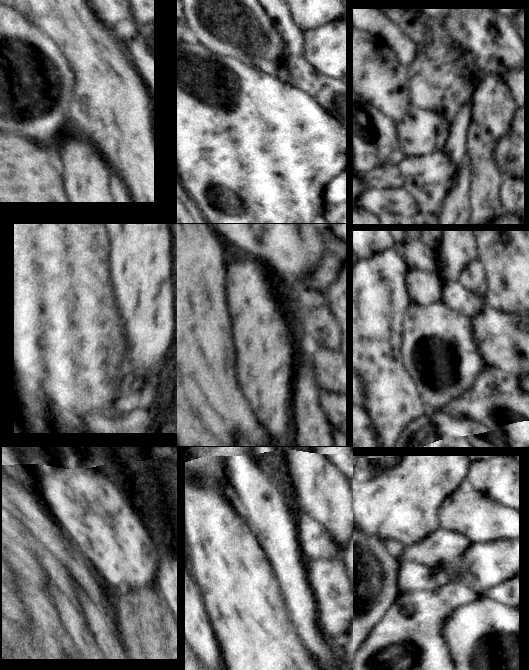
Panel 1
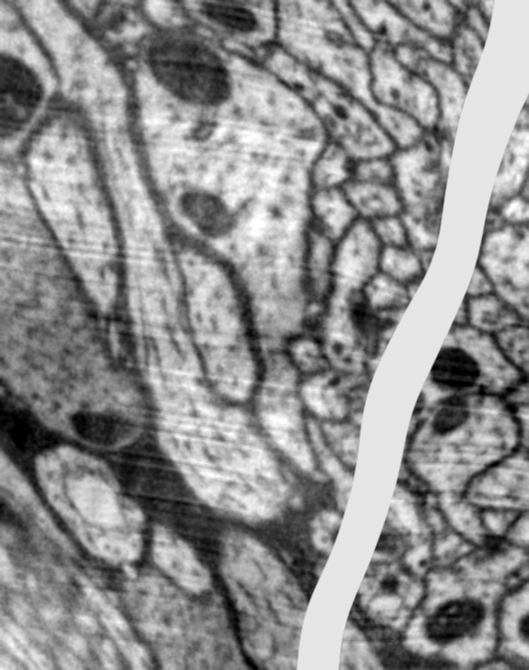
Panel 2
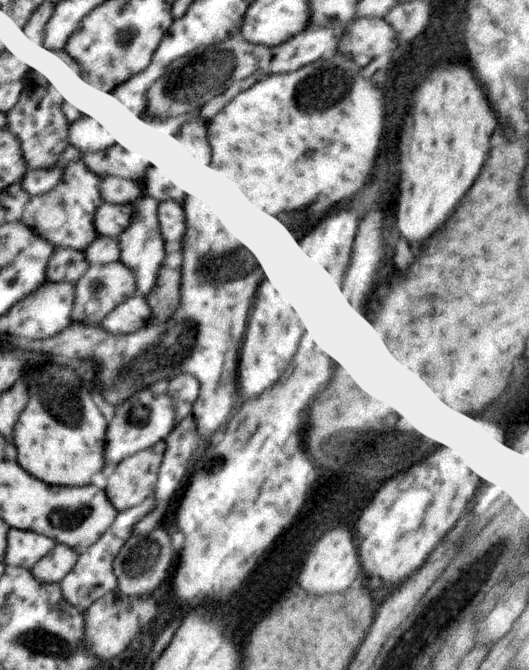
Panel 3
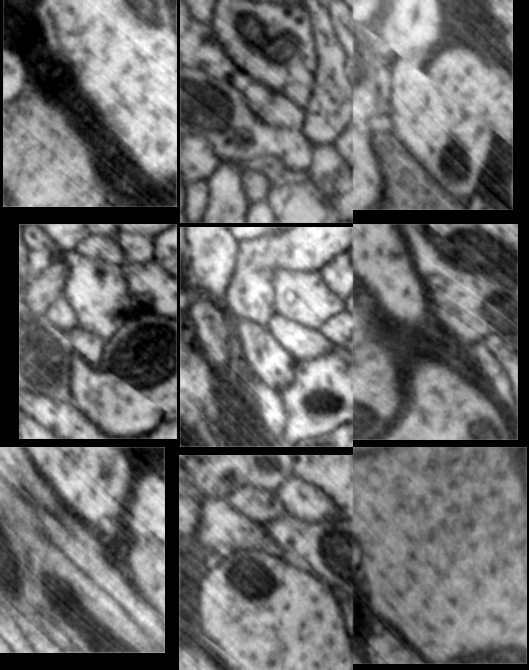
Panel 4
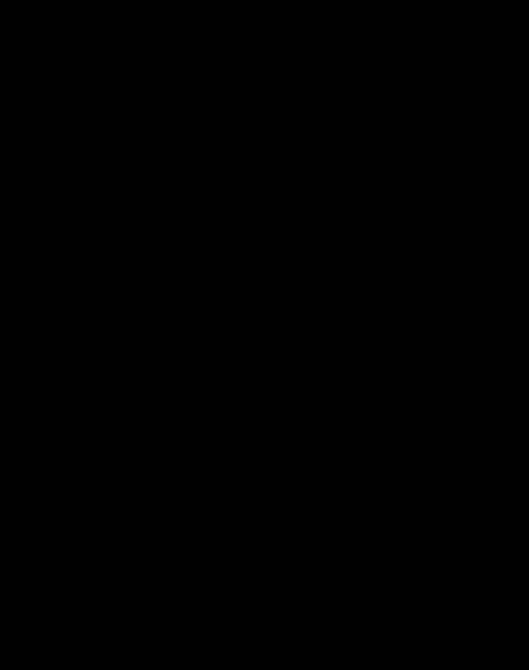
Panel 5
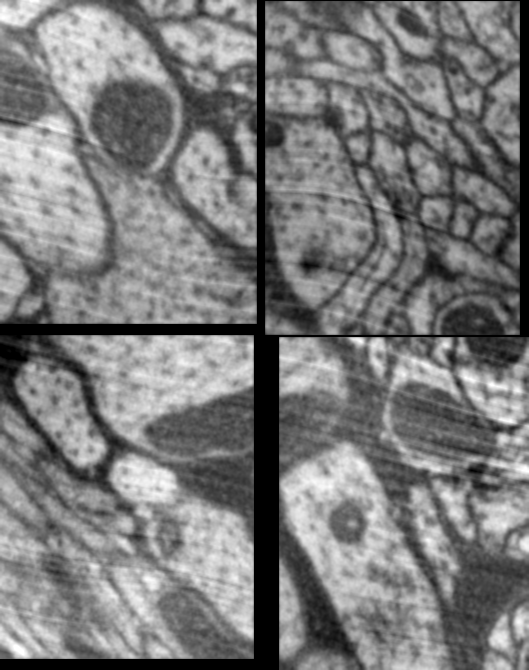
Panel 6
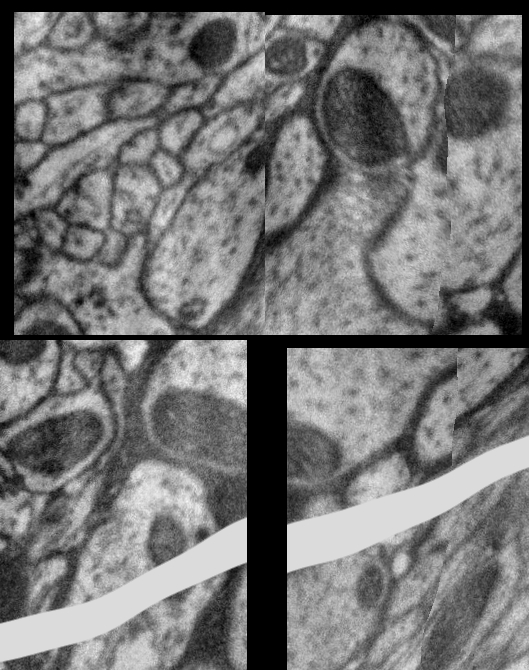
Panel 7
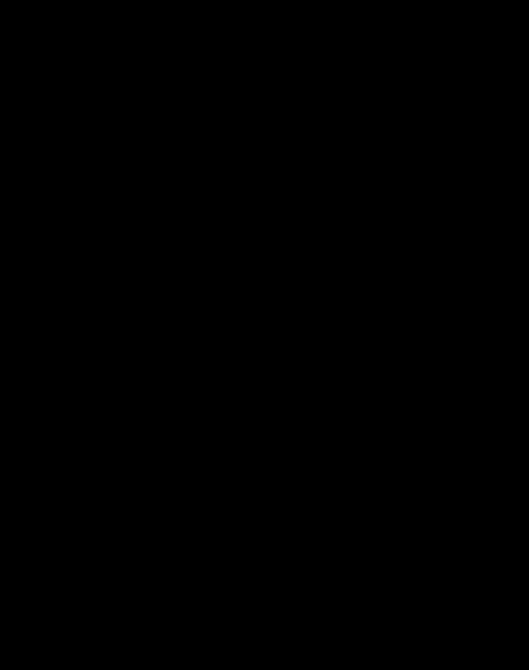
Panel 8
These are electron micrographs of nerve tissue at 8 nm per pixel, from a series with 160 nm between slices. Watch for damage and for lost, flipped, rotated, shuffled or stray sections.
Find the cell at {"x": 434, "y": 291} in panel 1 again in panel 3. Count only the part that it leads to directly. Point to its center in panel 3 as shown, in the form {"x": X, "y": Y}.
{"x": 135, "y": 315}

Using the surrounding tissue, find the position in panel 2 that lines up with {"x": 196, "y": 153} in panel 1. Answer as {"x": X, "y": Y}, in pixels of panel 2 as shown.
{"x": 173, "y": 146}

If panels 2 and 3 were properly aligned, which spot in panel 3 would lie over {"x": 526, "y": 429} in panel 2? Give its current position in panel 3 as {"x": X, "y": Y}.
{"x": 9, "y": 451}

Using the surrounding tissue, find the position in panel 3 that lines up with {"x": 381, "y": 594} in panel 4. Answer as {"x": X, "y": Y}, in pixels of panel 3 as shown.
{"x": 492, "y": 363}

